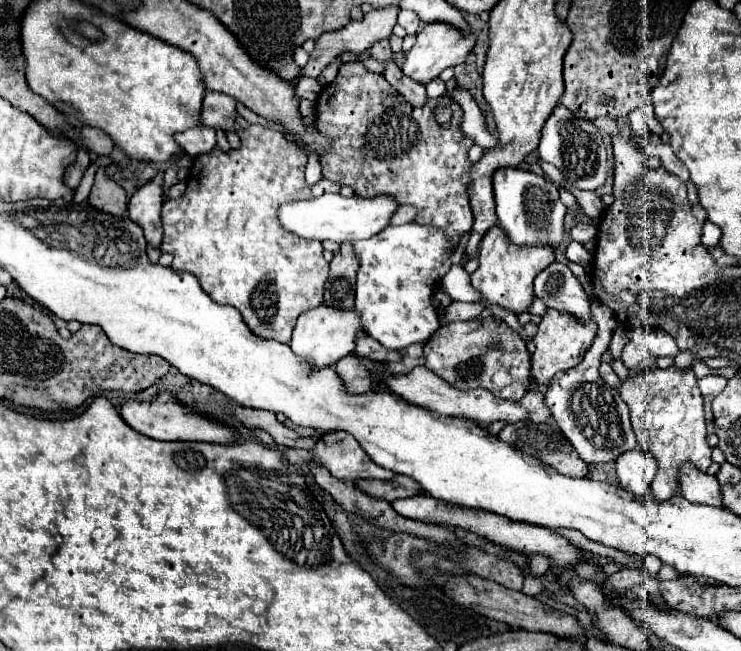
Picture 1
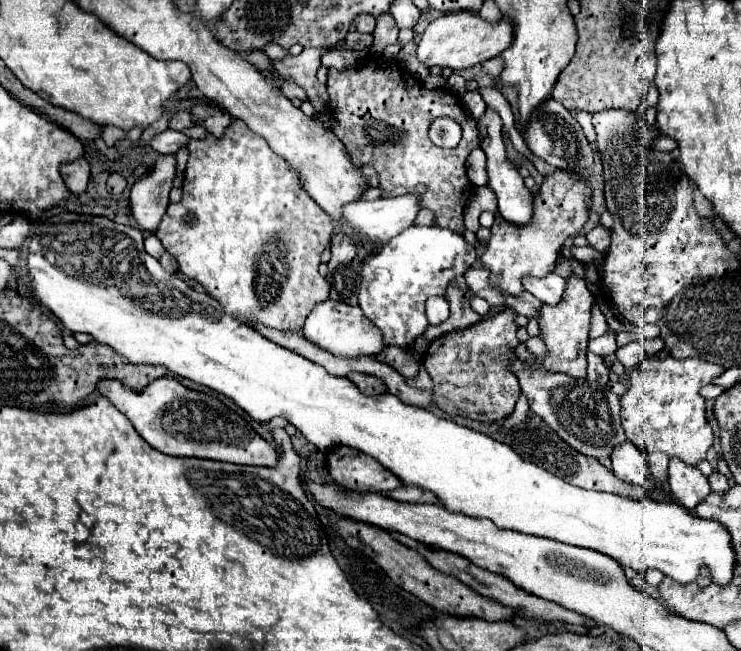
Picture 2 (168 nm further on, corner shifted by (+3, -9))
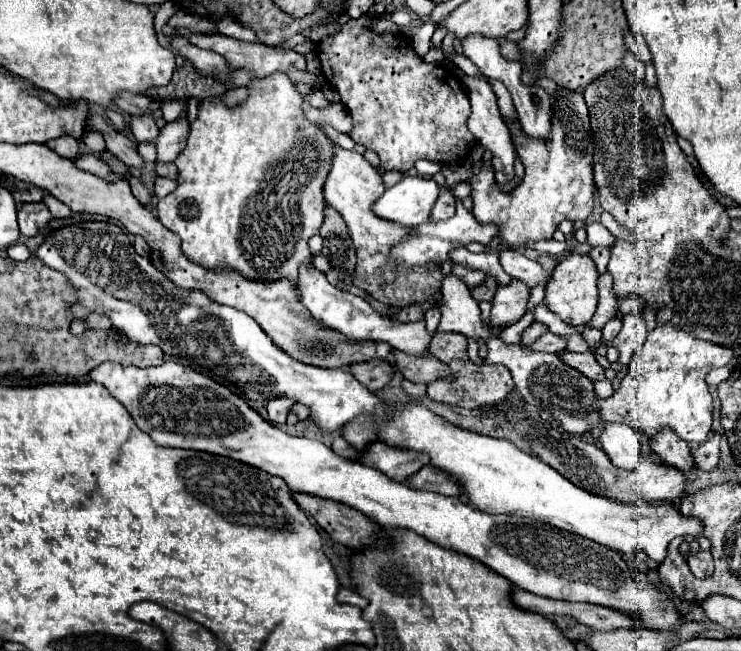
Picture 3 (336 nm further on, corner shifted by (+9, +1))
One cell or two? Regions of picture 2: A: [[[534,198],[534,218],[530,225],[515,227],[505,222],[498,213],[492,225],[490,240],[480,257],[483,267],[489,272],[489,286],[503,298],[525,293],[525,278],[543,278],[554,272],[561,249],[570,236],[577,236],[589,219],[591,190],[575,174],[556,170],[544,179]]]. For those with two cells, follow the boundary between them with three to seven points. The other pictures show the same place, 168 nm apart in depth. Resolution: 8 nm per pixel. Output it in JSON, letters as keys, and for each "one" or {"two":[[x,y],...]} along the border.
{"A":"one"}

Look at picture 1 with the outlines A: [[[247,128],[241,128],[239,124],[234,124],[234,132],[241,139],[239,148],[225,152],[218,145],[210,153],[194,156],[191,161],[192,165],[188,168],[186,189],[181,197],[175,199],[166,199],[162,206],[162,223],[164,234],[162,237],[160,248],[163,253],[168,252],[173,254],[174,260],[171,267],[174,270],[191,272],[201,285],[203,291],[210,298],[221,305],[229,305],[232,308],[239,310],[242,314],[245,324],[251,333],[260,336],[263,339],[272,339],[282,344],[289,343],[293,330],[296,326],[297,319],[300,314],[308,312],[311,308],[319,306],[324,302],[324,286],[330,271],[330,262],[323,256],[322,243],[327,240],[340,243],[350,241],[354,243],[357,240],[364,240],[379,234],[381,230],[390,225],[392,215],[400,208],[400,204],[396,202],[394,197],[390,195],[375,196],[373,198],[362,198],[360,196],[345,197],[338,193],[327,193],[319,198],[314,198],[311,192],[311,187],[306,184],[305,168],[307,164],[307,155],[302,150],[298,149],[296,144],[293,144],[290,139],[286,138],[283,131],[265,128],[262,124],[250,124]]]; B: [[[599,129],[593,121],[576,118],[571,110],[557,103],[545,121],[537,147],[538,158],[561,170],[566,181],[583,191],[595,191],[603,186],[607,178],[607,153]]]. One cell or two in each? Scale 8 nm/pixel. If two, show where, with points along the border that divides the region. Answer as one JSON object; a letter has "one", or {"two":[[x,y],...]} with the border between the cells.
{"A":{"two":[[313,198],[281,205],[277,210],[278,222],[300,237],[322,242]]},"B":"one"}

